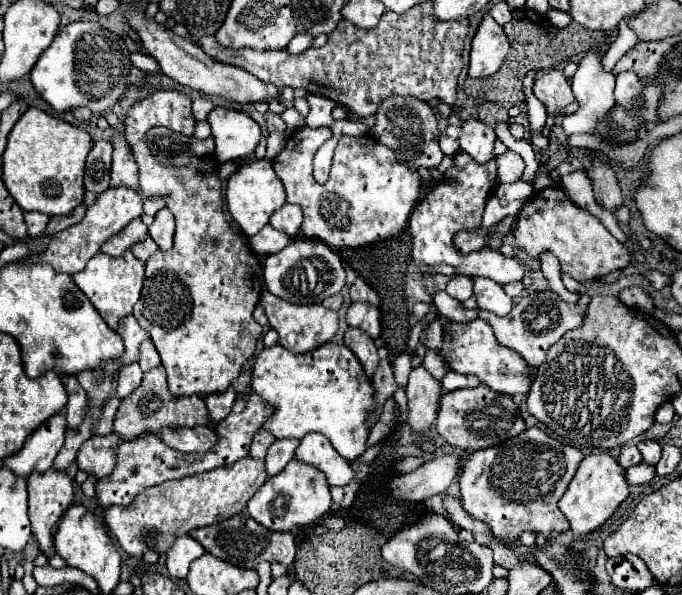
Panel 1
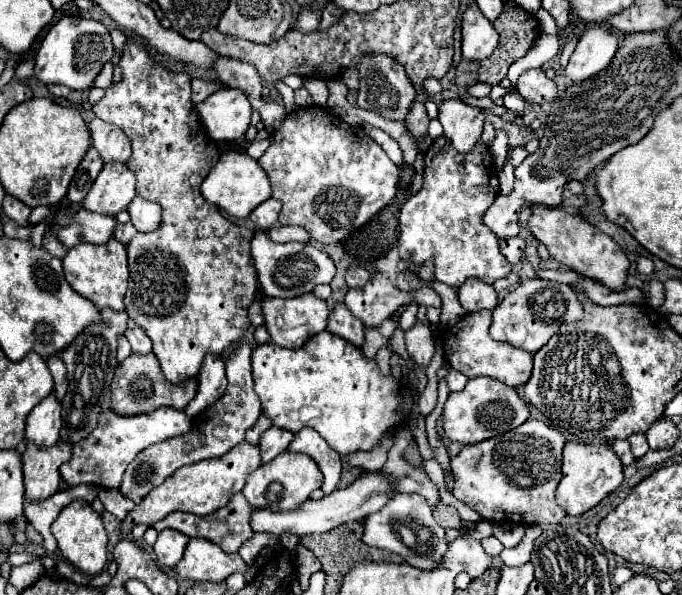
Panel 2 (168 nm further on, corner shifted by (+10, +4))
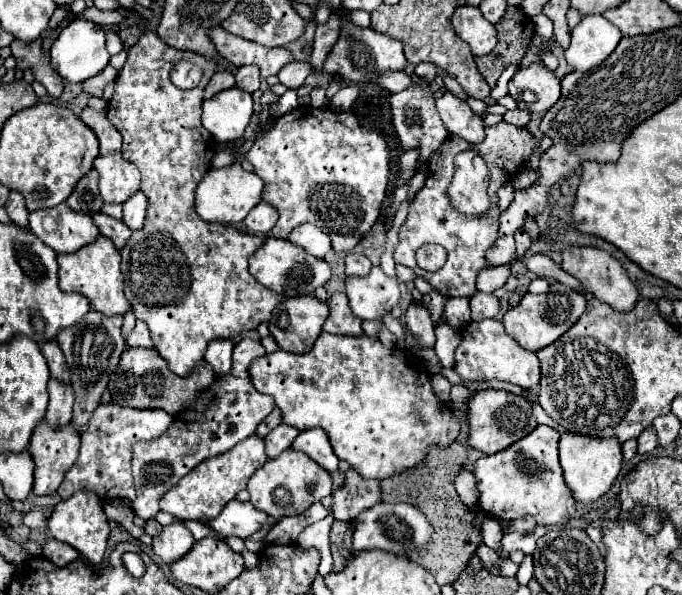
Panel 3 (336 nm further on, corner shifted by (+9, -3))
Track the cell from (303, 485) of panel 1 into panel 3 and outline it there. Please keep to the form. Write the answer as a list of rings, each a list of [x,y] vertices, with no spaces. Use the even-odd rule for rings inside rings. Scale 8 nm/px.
[[[293,448],[285,450],[273,460],[267,460],[249,480],[247,490],[251,494],[251,504],[275,520],[283,516],[297,516],[305,512],[313,502],[331,494],[331,476],[317,462],[313,462],[307,454],[295,452]]]

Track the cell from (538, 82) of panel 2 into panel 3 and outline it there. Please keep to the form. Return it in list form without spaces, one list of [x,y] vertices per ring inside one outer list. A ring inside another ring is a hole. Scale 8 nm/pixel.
[[[541,62],[519,68],[509,80],[509,96],[513,96],[521,110],[547,112],[561,96],[561,84],[553,72]]]

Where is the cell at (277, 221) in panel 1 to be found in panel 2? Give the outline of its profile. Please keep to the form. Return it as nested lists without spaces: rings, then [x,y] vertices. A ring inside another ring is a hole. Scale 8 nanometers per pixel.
[[[270,197],[268,201],[260,203],[260,205],[250,213],[250,221],[252,221],[258,229],[268,231],[272,225],[276,225],[278,215],[280,215],[280,207],[282,207],[282,203]]]

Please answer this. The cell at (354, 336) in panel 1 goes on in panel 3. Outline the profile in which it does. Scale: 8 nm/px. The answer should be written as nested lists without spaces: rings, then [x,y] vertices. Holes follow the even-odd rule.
[[[341,292],[331,294],[329,308],[331,308],[331,312],[329,312],[329,318],[323,326],[325,332],[343,334],[343,336],[361,336],[363,334],[361,320],[353,316],[345,294],[341,294]]]

